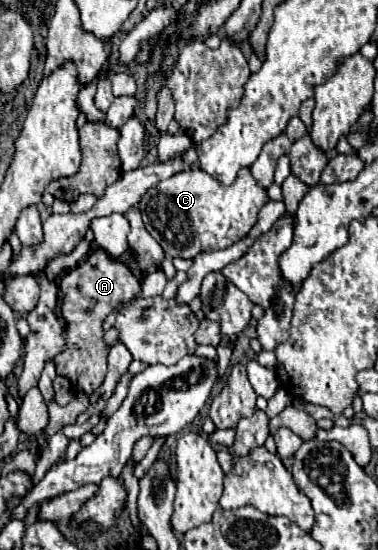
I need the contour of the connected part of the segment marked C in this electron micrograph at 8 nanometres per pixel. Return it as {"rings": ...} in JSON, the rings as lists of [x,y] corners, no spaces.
{"rings":[[[196,169],[176,173],[172,179],[164,179],[148,189],[138,203],[138,209],[142,211],[148,233],[170,257],[192,259],[202,251],[226,249],[240,241],[254,227],[258,211],[266,201],[266,189],[258,187],[250,169],[240,169],[234,183],[228,187],[216,183],[202,169]]]}

